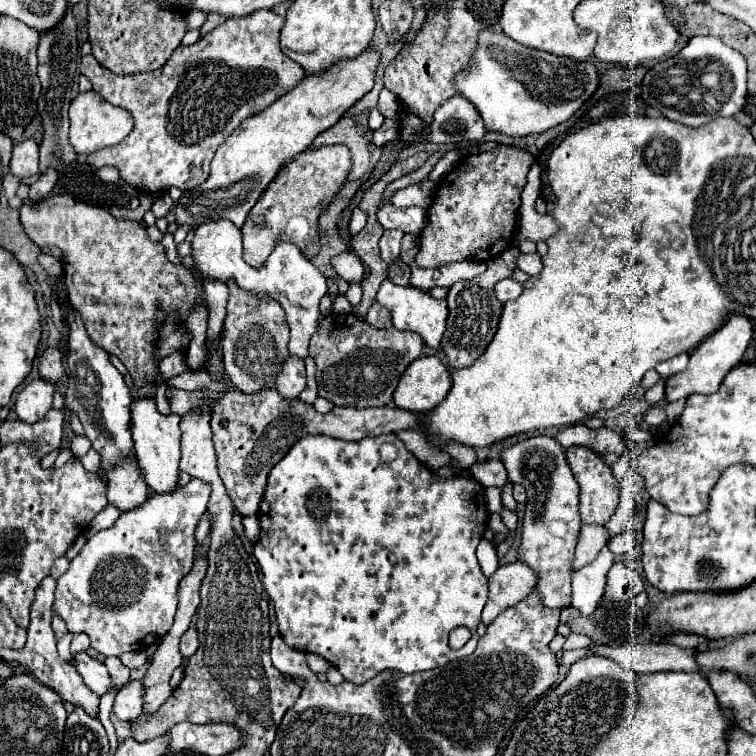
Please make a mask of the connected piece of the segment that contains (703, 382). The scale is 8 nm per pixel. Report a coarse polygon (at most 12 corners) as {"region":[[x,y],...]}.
{"region":[[729,318],[665,380],[663,402],[715,394],[753,336]]}

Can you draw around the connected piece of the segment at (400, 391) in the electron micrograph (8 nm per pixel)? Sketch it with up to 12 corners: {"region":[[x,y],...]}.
{"region":[[437,356],[417,358],[393,402],[429,412],[451,388]]}

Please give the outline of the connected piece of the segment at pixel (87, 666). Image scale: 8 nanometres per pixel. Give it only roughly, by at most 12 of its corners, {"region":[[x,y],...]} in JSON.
{"region":[[73,654],[85,686],[103,696],[111,686],[105,664]]}

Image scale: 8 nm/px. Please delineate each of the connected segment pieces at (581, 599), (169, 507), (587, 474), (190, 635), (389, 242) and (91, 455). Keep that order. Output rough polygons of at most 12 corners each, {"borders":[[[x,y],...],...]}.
{"borders":[[[607,550],[573,574],[571,604],[597,608],[613,554]],[[209,486],[89,538],[53,612],[105,656],[163,638]],[[585,446],[565,450],[583,524],[605,524],[619,482]],[[191,626],[181,636],[181,654],[185,658],[197,652],[197,630]],[[401,230],[379,238],[381,258],[391,264],[401,254]],[[91,448],[81,458],[87,470],[101,470],[101,454]]]}

